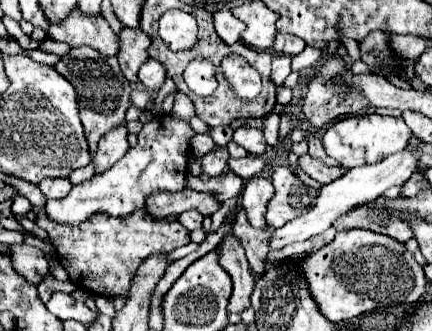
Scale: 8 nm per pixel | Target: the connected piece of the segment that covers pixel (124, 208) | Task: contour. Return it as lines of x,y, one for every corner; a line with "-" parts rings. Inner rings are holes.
177,91
173,111
177,119
169,115
159,115
157,119
145,123
137,135
137,147
131,147
125,157
121,157
111,169
107,169
107,173
97,173
89,181
75,185
63,199
49,199
45,205
47,217
55,223
67,225
79,225
87,221
87,217
91,217
93,213
109,213
113,217
123,217
137,209
145,209
145,197
157,189
181,191
185,187
187,171
185,153
189,149
189,139
193,137
193,129
185,119
195,115
195,107
185,93

